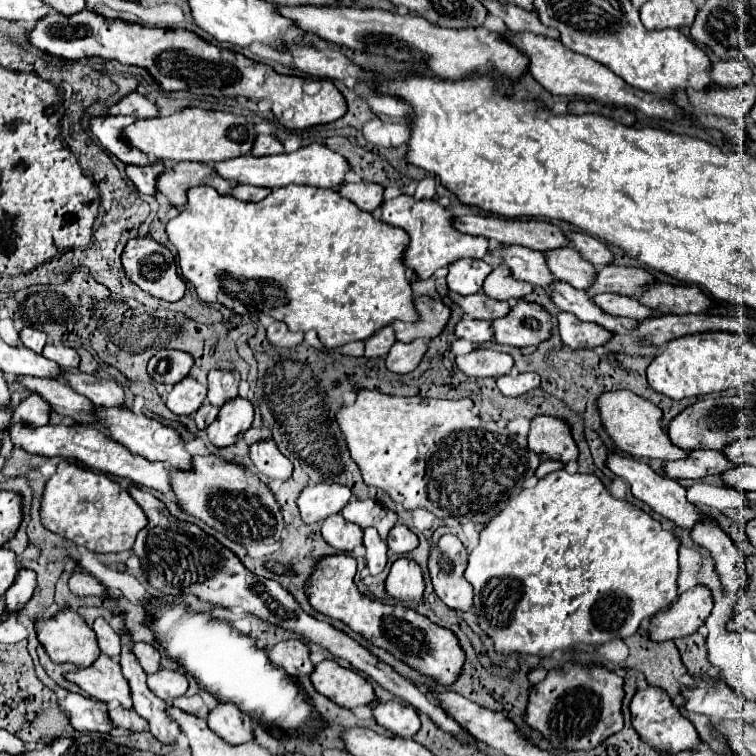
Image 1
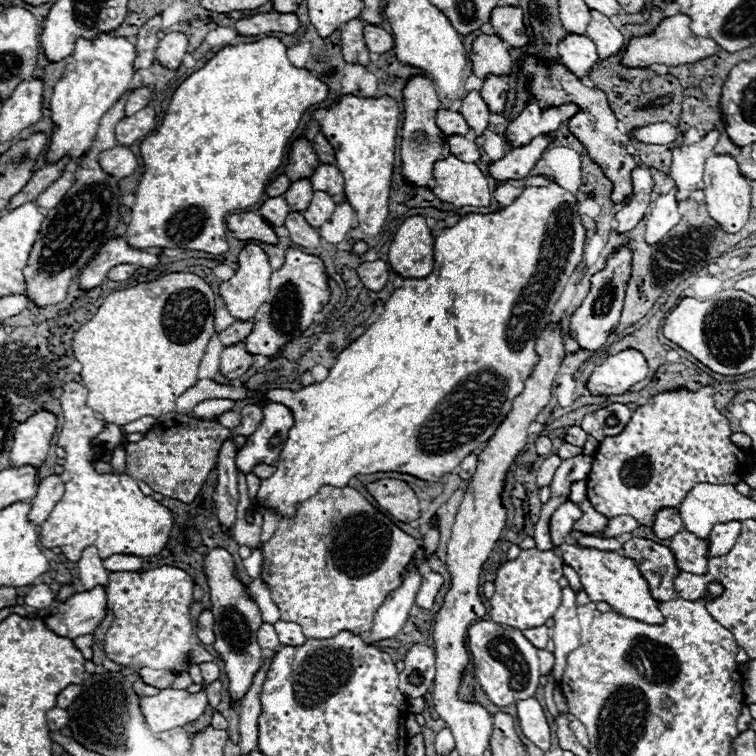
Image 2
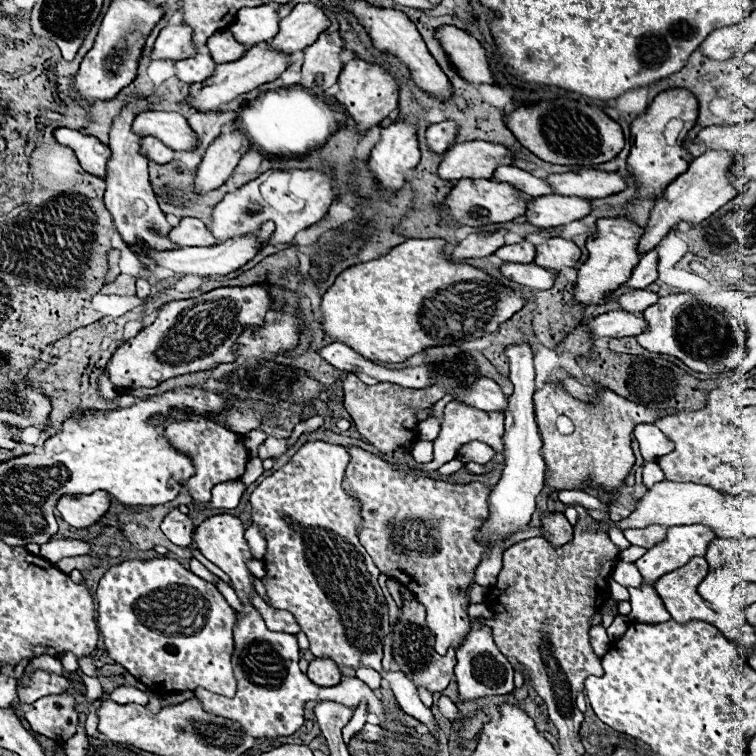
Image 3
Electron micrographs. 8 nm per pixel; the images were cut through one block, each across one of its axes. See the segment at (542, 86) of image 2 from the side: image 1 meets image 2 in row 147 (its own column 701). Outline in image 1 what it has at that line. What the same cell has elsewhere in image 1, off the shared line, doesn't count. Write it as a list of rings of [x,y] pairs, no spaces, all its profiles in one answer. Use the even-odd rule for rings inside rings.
[[[694,586],[678,596],[678,600],[662,614],[654,616],[650,638],[676,640],[694,634],[712,612],[712,590],[708,586]]]

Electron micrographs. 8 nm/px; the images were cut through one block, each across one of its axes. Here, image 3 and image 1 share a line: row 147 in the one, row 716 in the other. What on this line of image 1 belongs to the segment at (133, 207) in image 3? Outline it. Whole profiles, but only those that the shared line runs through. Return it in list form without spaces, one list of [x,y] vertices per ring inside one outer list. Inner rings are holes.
[[[122,706],[112,708],[112,710],[108,712],[108,716],[110,716],[110,720],[114,722],[116,728],[126,728],[126,730],[130,730],[130,732],[134,732],[134,734],[144,732],[144,730],[148,728],[144,718],[140,718],[134,710],[126,710],[126,708],[122,708]]]

